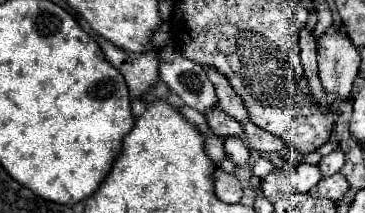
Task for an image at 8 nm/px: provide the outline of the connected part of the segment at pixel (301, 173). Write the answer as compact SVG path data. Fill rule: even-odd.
M302 163L296 167L296 189L294 193L308 193L322 179L322 173L316 165Z

